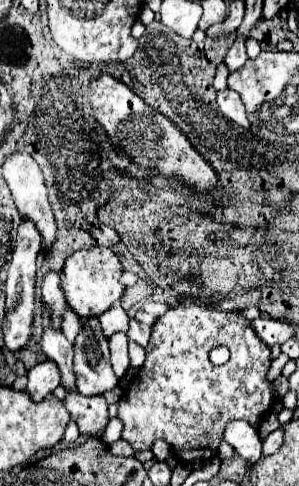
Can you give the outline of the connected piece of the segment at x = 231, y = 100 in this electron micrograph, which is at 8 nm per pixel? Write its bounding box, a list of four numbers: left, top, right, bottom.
[218,88,248,128]

